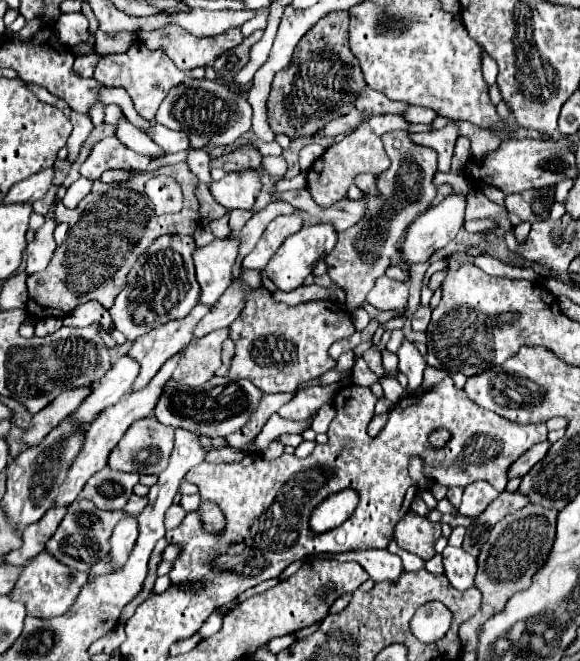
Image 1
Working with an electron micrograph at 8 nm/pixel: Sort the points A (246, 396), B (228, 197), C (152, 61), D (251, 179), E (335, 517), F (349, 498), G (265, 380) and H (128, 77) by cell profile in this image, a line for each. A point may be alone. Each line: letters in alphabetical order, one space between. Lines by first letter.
A
B D
C H
E F
G

